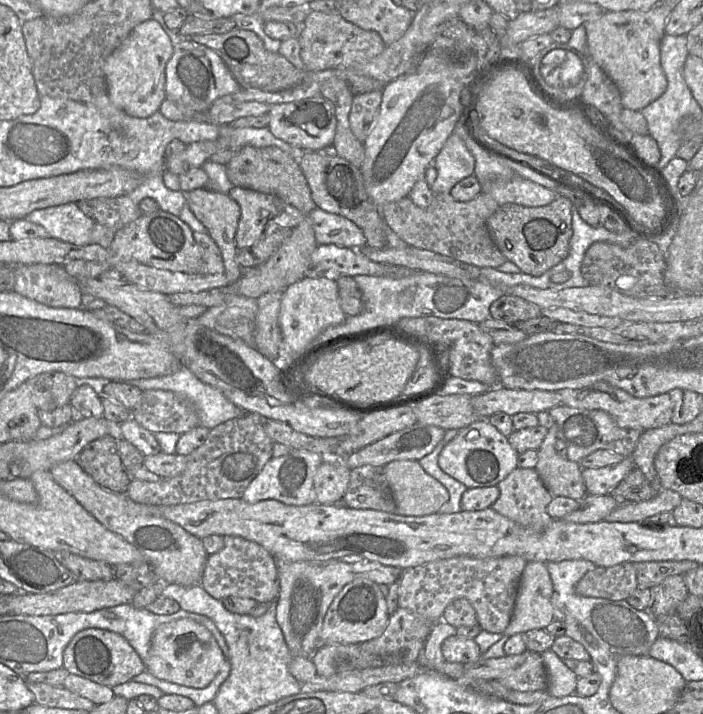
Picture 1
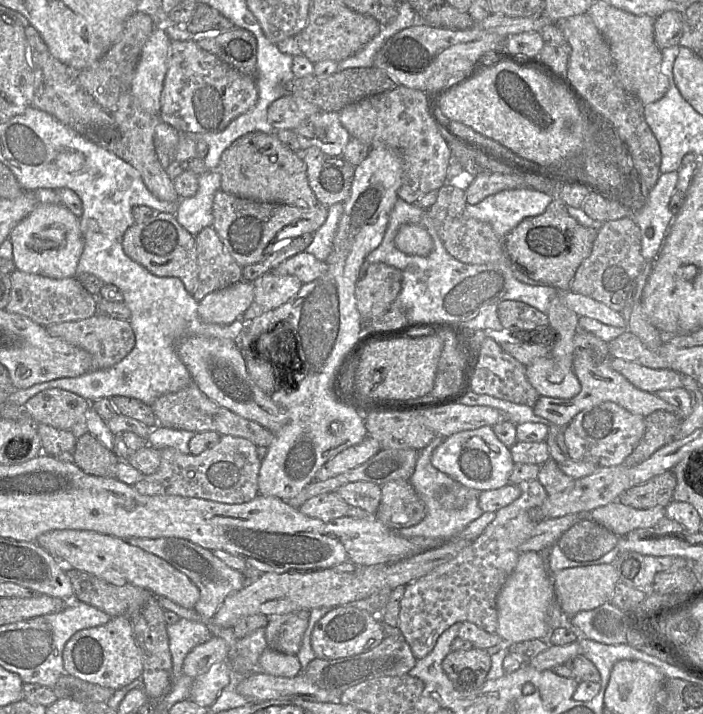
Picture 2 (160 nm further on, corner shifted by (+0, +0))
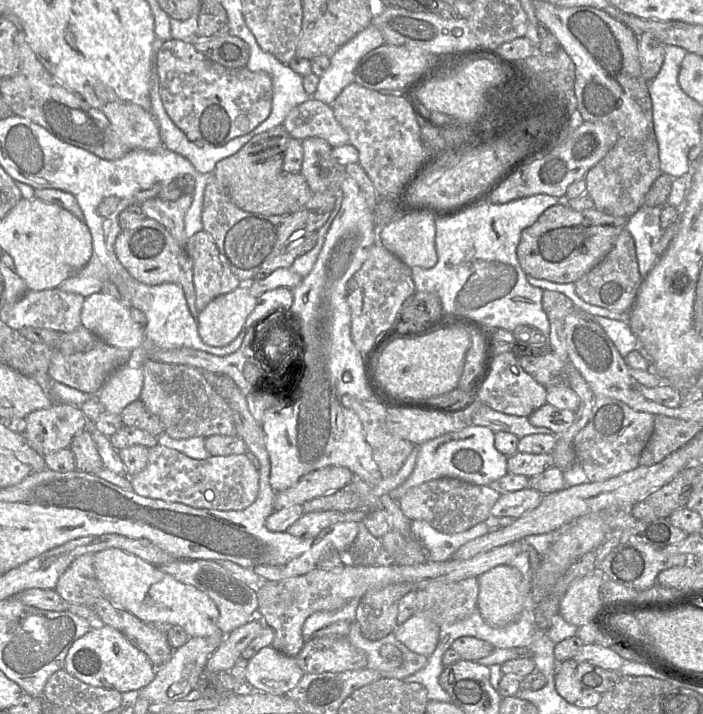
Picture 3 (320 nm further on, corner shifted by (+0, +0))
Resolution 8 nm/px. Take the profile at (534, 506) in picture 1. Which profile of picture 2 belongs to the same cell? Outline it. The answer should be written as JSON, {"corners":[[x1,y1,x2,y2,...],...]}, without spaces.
{"corners":[[538,479,523,481,518,484,518,487,521,490,519,498,496,511,494,520,468,547,461,550,450,561,405,586,405,592,400,601,398,628,417,660,427,656,434,648,439,636,456,623,468,621,490,634,496,633,498,627,497,596,518,562,519,546,528,539,537,525,529,516,530,510,541,506,548,496]]}

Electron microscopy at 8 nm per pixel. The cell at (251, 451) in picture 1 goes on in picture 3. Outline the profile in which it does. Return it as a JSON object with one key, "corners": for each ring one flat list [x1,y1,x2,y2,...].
{"corners":[[158,444,148,448,148,456,146,468,130,477,132,490,140,496,222,511,244,510,258,496,259,472,246,453,196,460]]}

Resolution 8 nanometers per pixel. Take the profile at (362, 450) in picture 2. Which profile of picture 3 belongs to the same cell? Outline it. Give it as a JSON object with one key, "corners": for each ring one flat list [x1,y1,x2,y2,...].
{"corners":[[326,466,302,476,294,485,276,492,275,510,304,505,319,496,347,488,355,480,354,474,343,466]]}

